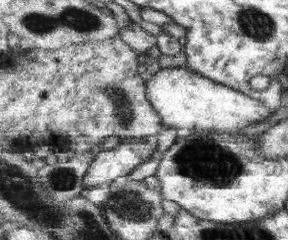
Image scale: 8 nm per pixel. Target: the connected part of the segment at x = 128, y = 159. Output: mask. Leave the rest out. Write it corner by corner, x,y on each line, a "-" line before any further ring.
154,138
121,140
117,147
103,150
96,155
87,177
83,180
85,189
96,188
121,176
129,177
137,168
151,161
156,153

